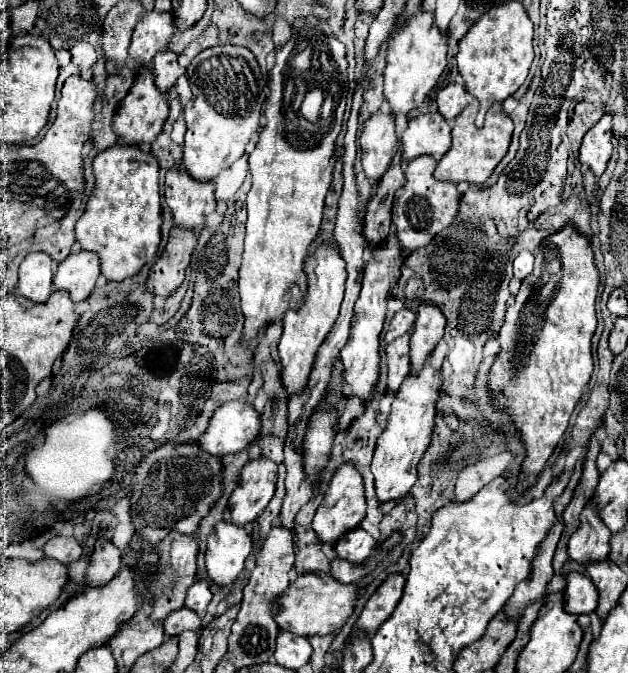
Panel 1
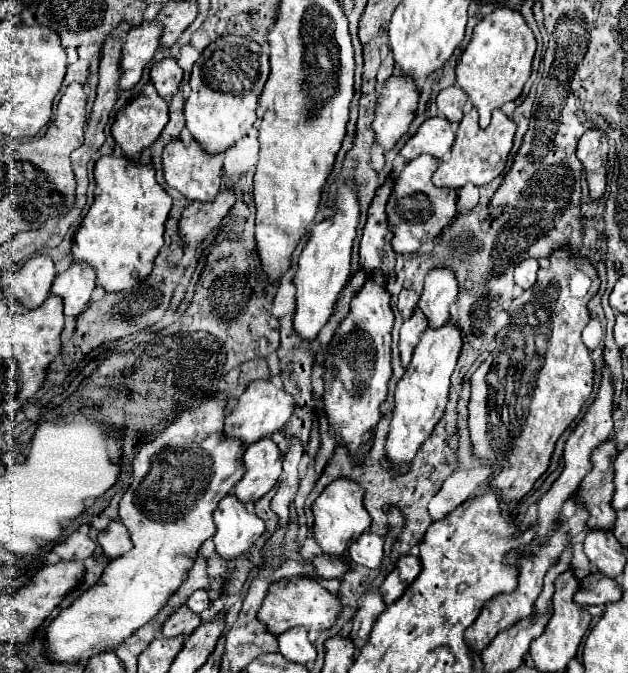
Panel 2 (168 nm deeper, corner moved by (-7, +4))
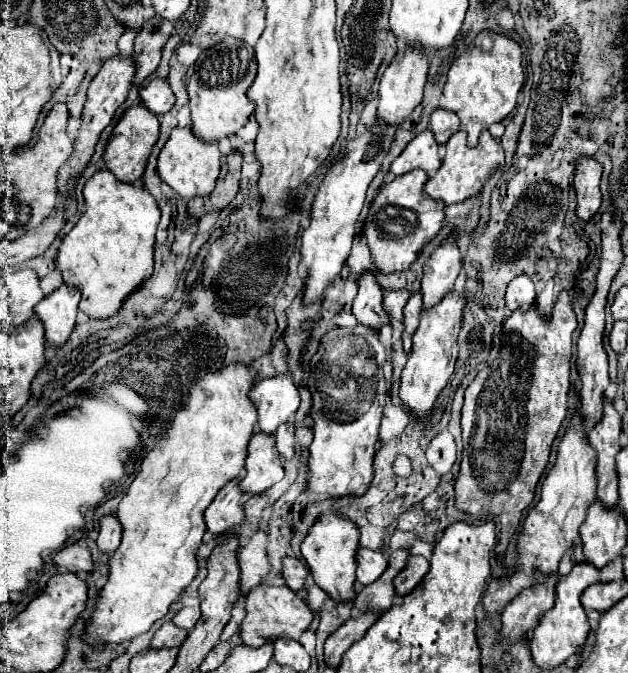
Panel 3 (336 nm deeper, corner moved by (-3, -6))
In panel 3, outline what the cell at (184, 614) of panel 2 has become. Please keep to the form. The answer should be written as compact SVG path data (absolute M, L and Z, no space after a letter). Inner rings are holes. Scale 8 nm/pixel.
M164 623L152 637L150 649L162 649L162 647L180 647L182 639L186 639L188 631L182 631L180 627L174 627L174 623Z

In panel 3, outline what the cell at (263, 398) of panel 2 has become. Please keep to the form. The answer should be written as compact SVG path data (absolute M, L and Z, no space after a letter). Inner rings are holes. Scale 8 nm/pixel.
M290 373L262 379L252 387L250 399L258 409L256 429L264 433L276 433L278 425L290 421L300 405L298 387Z

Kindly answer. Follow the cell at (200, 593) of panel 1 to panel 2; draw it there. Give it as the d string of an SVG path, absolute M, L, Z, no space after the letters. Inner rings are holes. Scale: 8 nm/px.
M198 589L190 595L188 603L186 603L194 613L202 613L208 605L210 605L210 599L208 599L208 591L206 589Z

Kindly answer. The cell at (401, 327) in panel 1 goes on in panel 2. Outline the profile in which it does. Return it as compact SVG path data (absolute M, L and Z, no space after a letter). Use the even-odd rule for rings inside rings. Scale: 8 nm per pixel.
M402 289L400 291L398 301L396 301L396 307L398 307L398 311L400 311L400 315L402 315L404 321L414 313L414 309L418 305L418 299L420 299L420 293L416 293L412 289Z

